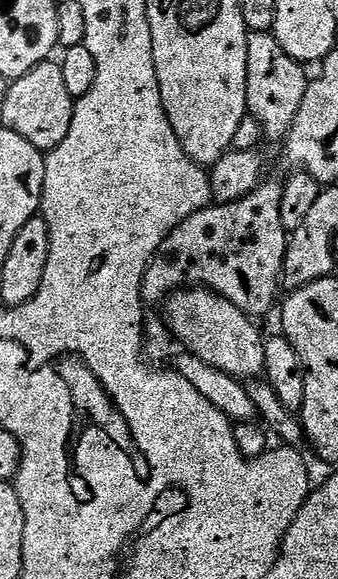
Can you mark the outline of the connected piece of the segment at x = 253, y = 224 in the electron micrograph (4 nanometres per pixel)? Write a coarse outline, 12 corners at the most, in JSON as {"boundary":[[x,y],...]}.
{"boundary":[[282,184],[214,204],[160,242],[143,305],[208,288],[251,318],[273,306]]}

